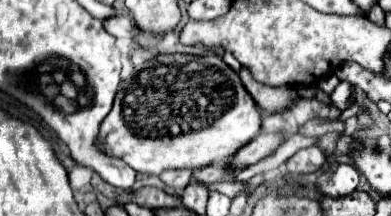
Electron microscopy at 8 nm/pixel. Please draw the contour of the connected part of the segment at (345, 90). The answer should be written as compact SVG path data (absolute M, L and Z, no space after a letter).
M342 81L336 91L332 93L332 103L340 109L340 111L346 111L350 105L348 105L348 99L350 99L350 83L348 81Z

